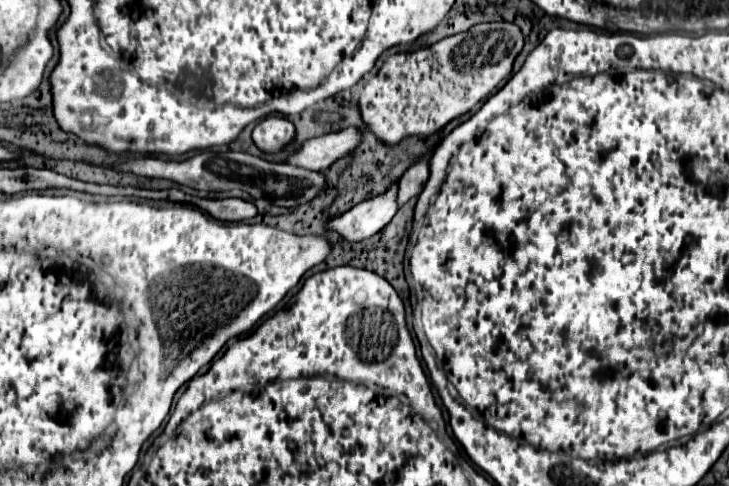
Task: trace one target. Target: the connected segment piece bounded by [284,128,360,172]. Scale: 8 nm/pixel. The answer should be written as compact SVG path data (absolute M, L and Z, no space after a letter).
M346 128L342 132L324 134L306 140L296 152L286 156L284 162L304 170L320 172L330 168L338 158L352 152L358 142L360 142L360 132L356 128Z

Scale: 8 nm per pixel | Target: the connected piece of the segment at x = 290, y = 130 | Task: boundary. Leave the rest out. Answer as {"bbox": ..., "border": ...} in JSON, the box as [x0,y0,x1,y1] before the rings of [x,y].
{"bbox":[252,116,294,152],"border":[[[284,116],[260,120],[252,132],[254,144],[264,152],[278,152],[294,138],[294,124]]]}

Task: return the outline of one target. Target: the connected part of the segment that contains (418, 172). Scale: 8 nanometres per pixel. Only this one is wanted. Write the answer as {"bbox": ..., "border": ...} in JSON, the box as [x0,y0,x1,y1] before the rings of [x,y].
{"bbox":[396,156,428,206],"border":[[[428,156],[424,160],[416,162],[414,166],[410,166],[406,170],[406,174],[400,178],[398,198],[396,198],[398,206],[404,206],[410,198],[418,196],[426,184],[426,180],[428,180]]]}

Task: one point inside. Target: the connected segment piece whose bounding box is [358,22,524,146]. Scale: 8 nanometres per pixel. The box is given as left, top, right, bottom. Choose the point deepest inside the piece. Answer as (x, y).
(416, 94)

